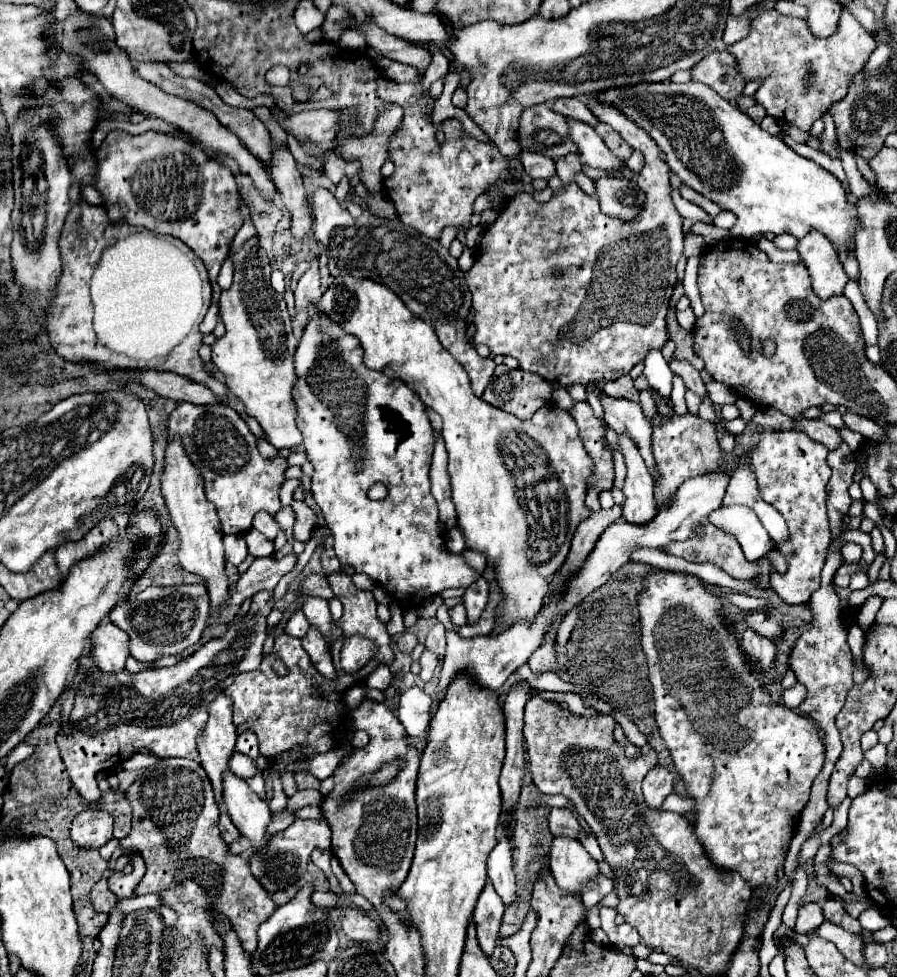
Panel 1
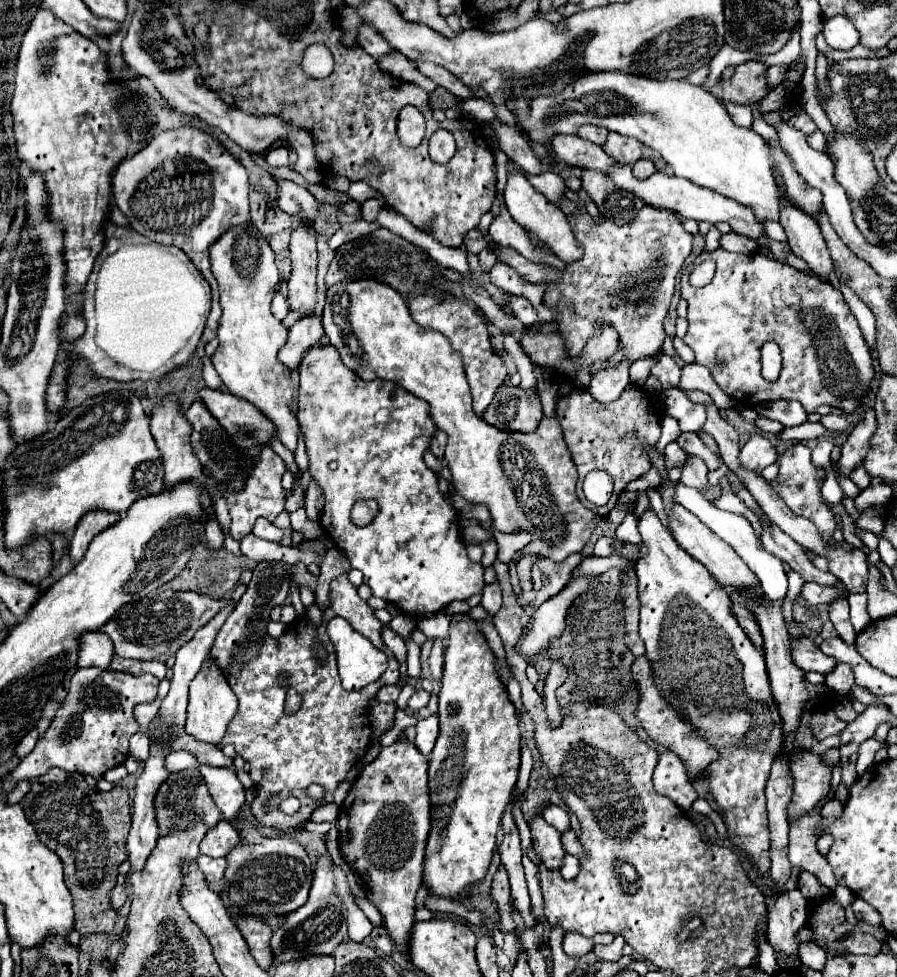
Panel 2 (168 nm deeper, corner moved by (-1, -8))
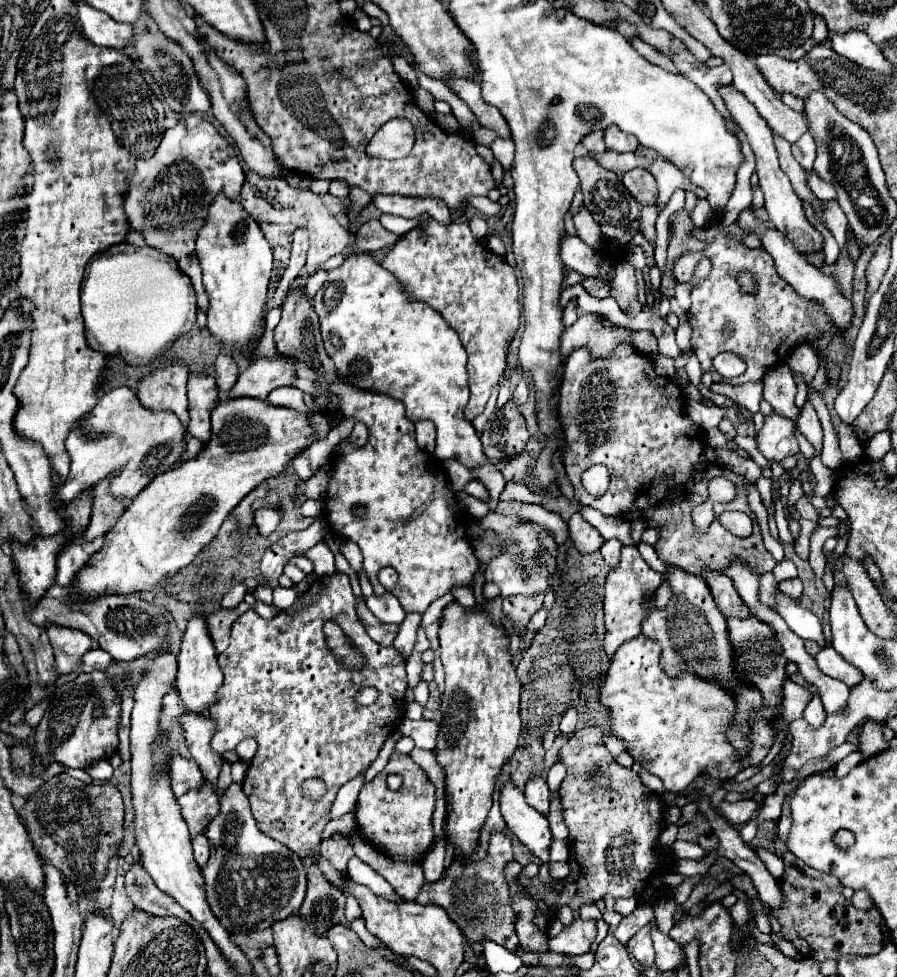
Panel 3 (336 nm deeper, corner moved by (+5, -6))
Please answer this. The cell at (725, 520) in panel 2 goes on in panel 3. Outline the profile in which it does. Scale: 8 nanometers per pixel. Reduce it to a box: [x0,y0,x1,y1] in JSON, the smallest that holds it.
[776,591,826,647]

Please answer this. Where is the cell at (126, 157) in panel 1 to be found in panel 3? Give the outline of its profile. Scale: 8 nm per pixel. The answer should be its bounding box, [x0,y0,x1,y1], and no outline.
[124,115,244,311]

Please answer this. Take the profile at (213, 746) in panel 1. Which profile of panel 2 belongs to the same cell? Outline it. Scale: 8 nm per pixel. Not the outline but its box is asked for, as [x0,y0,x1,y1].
[186,659,238,747]

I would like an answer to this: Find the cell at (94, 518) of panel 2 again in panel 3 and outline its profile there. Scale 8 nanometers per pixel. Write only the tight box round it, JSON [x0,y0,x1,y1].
[84,479,124,541]

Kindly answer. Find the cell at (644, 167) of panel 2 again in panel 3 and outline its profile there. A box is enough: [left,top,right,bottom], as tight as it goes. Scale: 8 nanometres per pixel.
[622,167,658,203]

